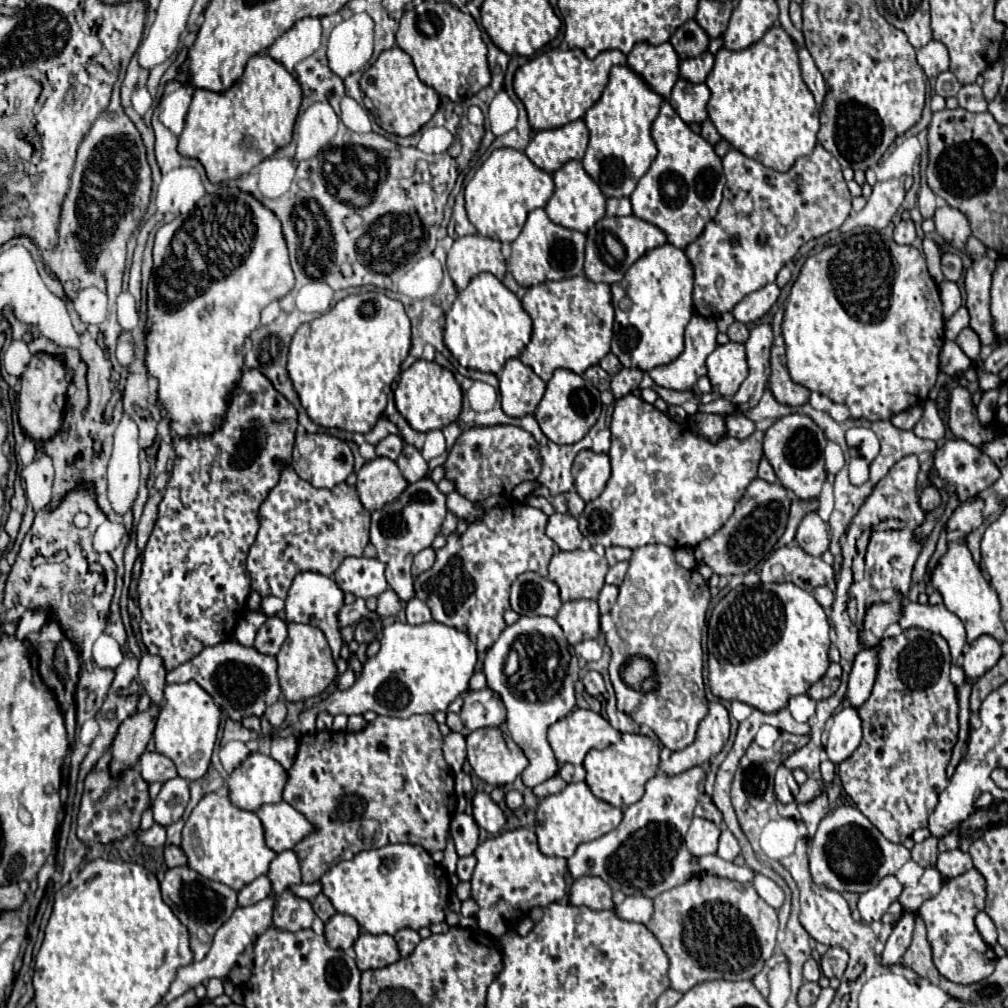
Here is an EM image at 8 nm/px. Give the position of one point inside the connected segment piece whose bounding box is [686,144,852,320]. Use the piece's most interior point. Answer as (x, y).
(765, 216)

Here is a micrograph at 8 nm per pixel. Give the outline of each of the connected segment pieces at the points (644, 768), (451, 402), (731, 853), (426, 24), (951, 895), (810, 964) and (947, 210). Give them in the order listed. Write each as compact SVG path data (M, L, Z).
M622 734L622 740L606 750L592 750L584 758L586 784L592 794L616 808L636 804L644 796L644 786L660 770L660 746L642 734Z
M418 360L408 370L400 374L400 380L394 390L394 400L398 404L398 412L408 420L408 424L418 432L442 430L444 426L456 422L462 410L462 390L454 380L452 372L438 366L436 362Z
M724 830L722 834L720 834L720 844L718 844L718 852L716 852L720 858L724 858L724 860L728 860L728 862L732 862L738 854L740 854L740 844L738 844L738 840L732 836L732 832L730 830Z
M426 4L422 8L424 10L418 6L404 12L396 32L398 48L412 58L420 80L432 86L440 96L446 96L452 102L472 98L490 84L486 44L482 42L476 20L452 4Z
M972 868L972 872L964 872L964 876L946 880L938 896L926 900L920 908L920 916L924 918L928 930L928 942L932 946L934 966L950 982L976 984L994 972L996 954L974 926L974 916L984 908L984 898L984 880Z
M810 958L806 964L804 964L804 980L808 982L818 982L820 978L820 966L816 964L814 958Z
M950 206L938 208L934 214L934 222L936 232L950 244L966 244L968 238L972 236L968 218L960 210L954 210Z

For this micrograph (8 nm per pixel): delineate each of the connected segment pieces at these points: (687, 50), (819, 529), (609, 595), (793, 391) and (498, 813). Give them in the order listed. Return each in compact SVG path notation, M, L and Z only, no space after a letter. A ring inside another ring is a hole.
M690 20L688 24L680 26L672 36L670 36L670 44L674 46L676 54L684 60L684 58L694 58L700 56L702 52L708 50L708 36L706 32L694 22Z
M816 512L806 514L804 520L798 526L796 542L806 554L822 556L828 550L828 544L830 544L826 522L822 522Z
M604 586L600 590L600 598L598 598L598 606L600 606L600 622L602 622L602 630L608 632L612 630L612 620L610 620L610 608L616 602L618 596L618 588L616 586Z
M774 346L772 348L770 364L772 364L770 390L772 390L774 398L780 404L788 404L788 406L802 406L802 404L806 404L808 398L810 398L810 390L792 382L792 378L788 374L788 368L786 368L784 346Z
M478 792L472 800L476 822L490 834L498 834L506 824L504 810L486 792Z

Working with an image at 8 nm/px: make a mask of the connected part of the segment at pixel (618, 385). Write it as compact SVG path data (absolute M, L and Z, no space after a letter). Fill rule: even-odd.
M622 368L616 376L612 376L610 380L610 392L614 394L614 398L622 398L626 394L638 392L638 386L642 382L642 372L640 370L630 370L630 368Z

